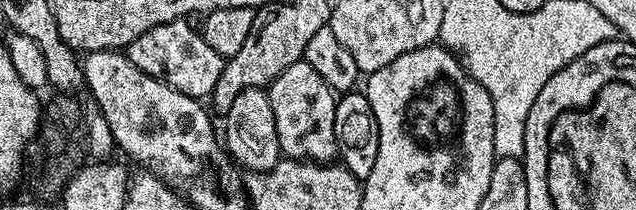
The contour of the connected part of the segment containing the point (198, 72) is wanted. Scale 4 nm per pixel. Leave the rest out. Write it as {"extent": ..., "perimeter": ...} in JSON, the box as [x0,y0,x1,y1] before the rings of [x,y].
{"extent":[125,19,225,101],"perimeter":[[[182,19],[153,26],[153,30],[145,30],[145,34],[141,34],[141,38],[133,41],[125,51],[137,70],[145,70],[145,74],[165,81],[173,86],[173,90],[181,90],[181,94],[189,94],[194,100],[202,101],[210,97],[217,86],[225,58],[209,47],[209,42],[205,42],[202,31],[196,25],[194,28],[187,23],[191,22]]]}

